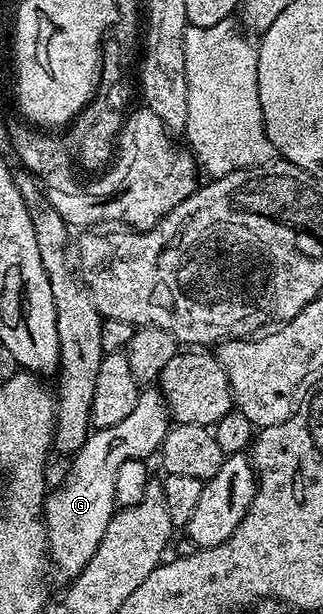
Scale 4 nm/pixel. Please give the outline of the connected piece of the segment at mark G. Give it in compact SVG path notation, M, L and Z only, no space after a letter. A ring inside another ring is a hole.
M149 386L142 391L141 397L135 402L135 410L123 418L123 422L115 422L115 426L107 426L90 431L89 437L85 440L85 445L72 457L73 469L69 472L69 477L46 495L43 505L43 519L47 529L47 556L53 564L67 578L74 578L83 571L100 540L107 530L108 523L111 522L117 499L115 498L115 474L119 474L119 466L123 462L132 460L148 461L149 455L156 453L161 447L163 438L169 433L171 427L171 417L165 403L165 397L161 395L156 387Z

